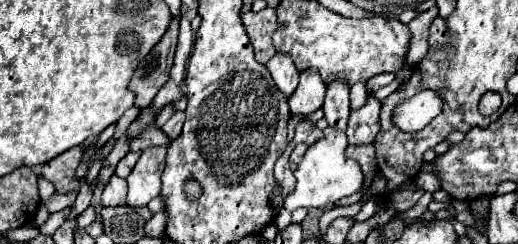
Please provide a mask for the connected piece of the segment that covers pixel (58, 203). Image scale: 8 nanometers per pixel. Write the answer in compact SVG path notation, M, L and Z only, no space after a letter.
M76 189L76 191L70 191L70 193L64 193L64 195L54 193L54 195L44 203L44 207L46 207L50 213L54 213L54 211L60 211L60 209L64 209L64 207L70 207L70 205L76 201L76 197L78 197L78 189Z

